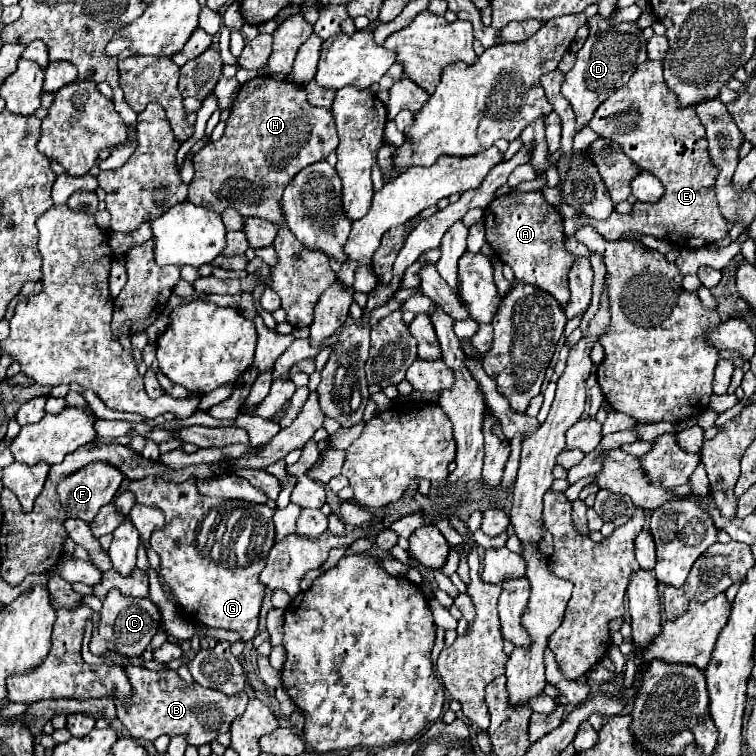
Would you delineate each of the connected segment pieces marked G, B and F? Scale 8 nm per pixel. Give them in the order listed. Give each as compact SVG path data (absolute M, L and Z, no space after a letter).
M144 477L140 481L132 481L128 489L136 495L136 503L154 505L166 515L164 529L154 531L149 543L151 547L156 547L154 551L160 557L160 575L170 585L176 603L184 607L188 617L196 623L238 631L244 641L252 639L258 629L258 613L264 597L264 587L260 585L258 575L264 569L264 557L268 557L268 549L274 545L272 509L268 505L248 501L204 497L198 493L196 481L172 483L160 477Z
M126 667L128 679L132 679L134 697L126 703L116 701L118 719L130 731L132 737L154 741L162 733L166 735L188 735L190 745L212 743L220 733L226 733L236 717L240 717L246 709L248 695L236 693L226 695L216 689L204 689L198 683L184 683L174 669L168 671L148 671L144 667Z
M94 463L68 475L58 485L58 497L68 517L92 523L100 507L116 495L124 475L108 463Z

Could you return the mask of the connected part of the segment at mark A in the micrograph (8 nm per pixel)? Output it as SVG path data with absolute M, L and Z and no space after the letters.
M510 191L500 195L484 209L484 225L486 225L486 241L492 245L502 263L510 265L514 277L528 285L536 285L538 289L552 295L560 301L560 307L566 309L570 301L568 289L568 269L576 259L564 249L564 229L562 217L554 209L554 205L546 203L540 191L518 193Z

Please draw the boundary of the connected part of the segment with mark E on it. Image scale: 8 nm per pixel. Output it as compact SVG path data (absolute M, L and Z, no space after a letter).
M644 61L636 73L630 77L630 81L614 91L594 113L590 121L590 129L598 133L598 137L612 139L624 147L624 153L640 167L648 169L652 175L656 175L664 185L664 195L658 203L634 203L632 213L618 215L616 211L608 217L608 221L592 221L586 219L586 223L594 225L600 235L608 241L616 241L624 237L626 233L640 233L640 235L652 235L656 239L670 241L672 245L680 249L700 249L706 245L712 245L716 241L722 241L726 237L726 221L720 217L716 193L712 189L716 181L716 167L710 161L708 149L706 149L706 137L704 137L704 125L700 125L700 119L696 117L694 109L676 109L676 97L668 91L664 77L662 77L662 63L660 61Z

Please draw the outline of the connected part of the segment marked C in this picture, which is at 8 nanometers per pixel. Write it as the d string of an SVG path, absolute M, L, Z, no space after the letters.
M110 589L108 597L104 599L104 607L102 607L100 615L102 615L100 625L90 641L90 651L94 655L100 655L108 649L116 649L128 657L142 655L146 651L146 647L150 645L152 637L160 629L160 611L148 597L122 595L118 589Z

